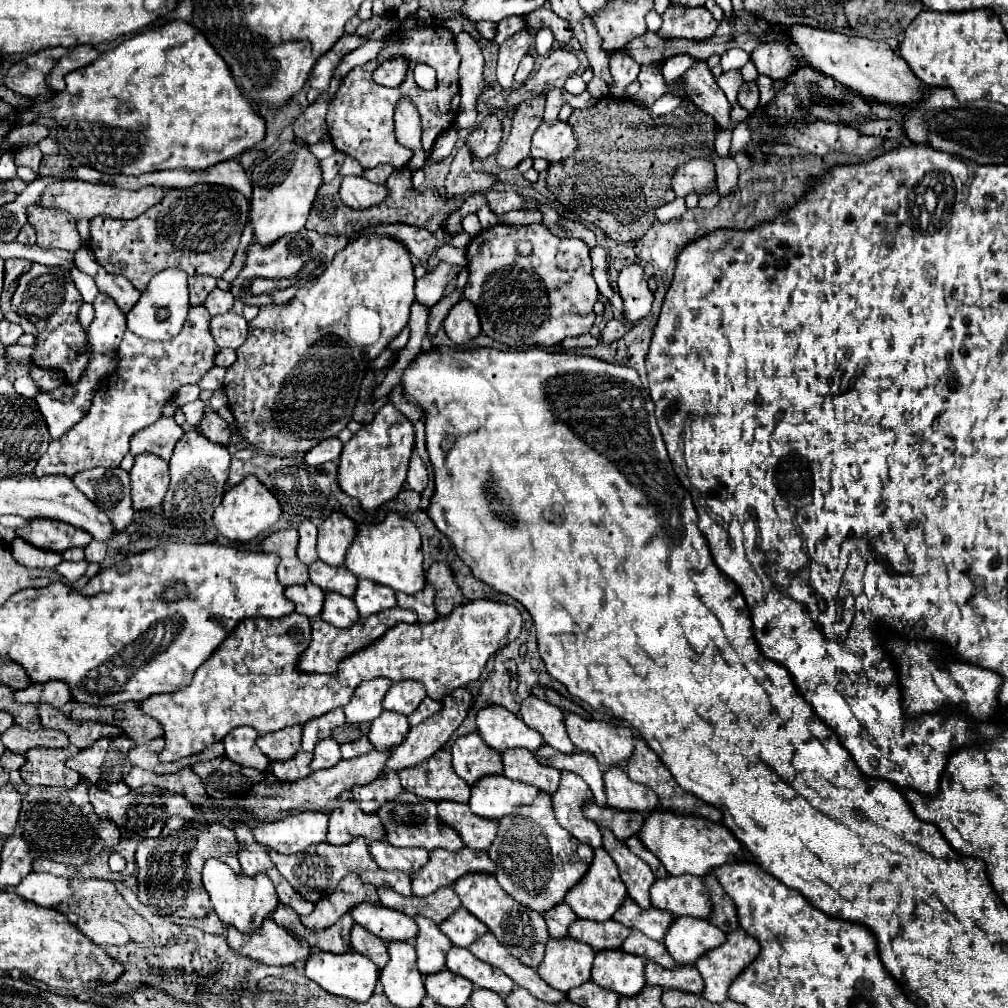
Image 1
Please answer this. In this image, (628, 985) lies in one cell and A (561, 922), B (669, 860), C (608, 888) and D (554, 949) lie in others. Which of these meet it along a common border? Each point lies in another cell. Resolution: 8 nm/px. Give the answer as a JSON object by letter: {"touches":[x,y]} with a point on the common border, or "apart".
{"A":"apart","B":"apart","C":"apart","D":{"touches":[591,964]}}

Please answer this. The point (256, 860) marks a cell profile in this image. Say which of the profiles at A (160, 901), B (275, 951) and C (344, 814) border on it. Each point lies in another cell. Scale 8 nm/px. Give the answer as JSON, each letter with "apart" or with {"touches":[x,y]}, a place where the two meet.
{"A":{"touches":[238,850]},"B":"apart","C":"apart"}

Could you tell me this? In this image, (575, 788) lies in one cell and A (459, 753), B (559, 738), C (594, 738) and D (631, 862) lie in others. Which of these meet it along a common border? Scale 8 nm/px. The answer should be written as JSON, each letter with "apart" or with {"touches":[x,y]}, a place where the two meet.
{"A":"apart","B":"apart","C":"apart","D":{"touches":[601,835]}}

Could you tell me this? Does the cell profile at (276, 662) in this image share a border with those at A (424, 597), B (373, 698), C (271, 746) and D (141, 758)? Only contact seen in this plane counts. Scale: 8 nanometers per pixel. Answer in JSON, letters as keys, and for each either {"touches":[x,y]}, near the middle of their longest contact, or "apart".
{"A":{"touches":[427,623]},"B":{"touches":[352,695]},"C":{"touches":[280,729]},"D":{"touches":[161,750]}}

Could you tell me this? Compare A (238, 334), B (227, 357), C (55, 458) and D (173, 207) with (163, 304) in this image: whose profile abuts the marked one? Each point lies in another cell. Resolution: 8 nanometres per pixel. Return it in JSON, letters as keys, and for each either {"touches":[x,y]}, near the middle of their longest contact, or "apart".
{"A":"apart","B":"apart","C":{"touches":[160,339]},"D":{"touches":[161,271]}}

